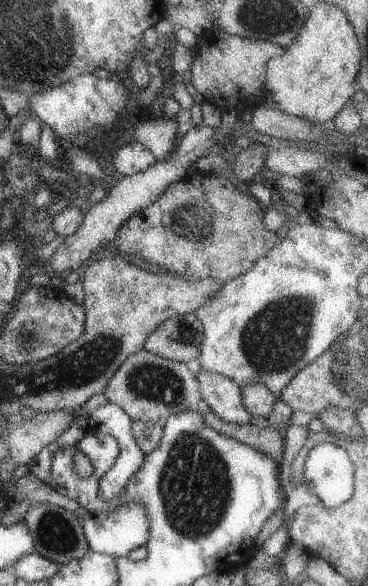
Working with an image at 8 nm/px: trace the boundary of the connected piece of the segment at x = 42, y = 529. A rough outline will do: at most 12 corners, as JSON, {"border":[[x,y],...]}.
{"border":[[47,503],[22,521],[34,552],[65,565],[89,550],[80,521]]}

